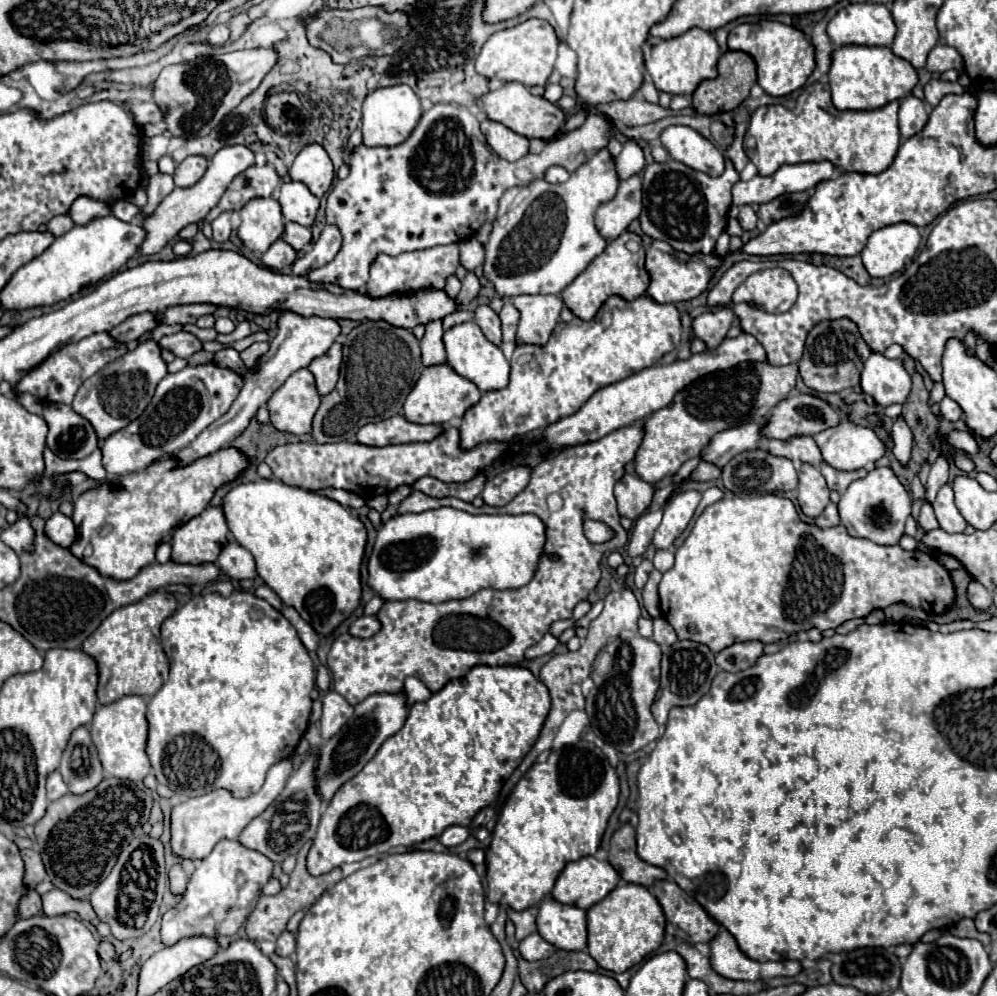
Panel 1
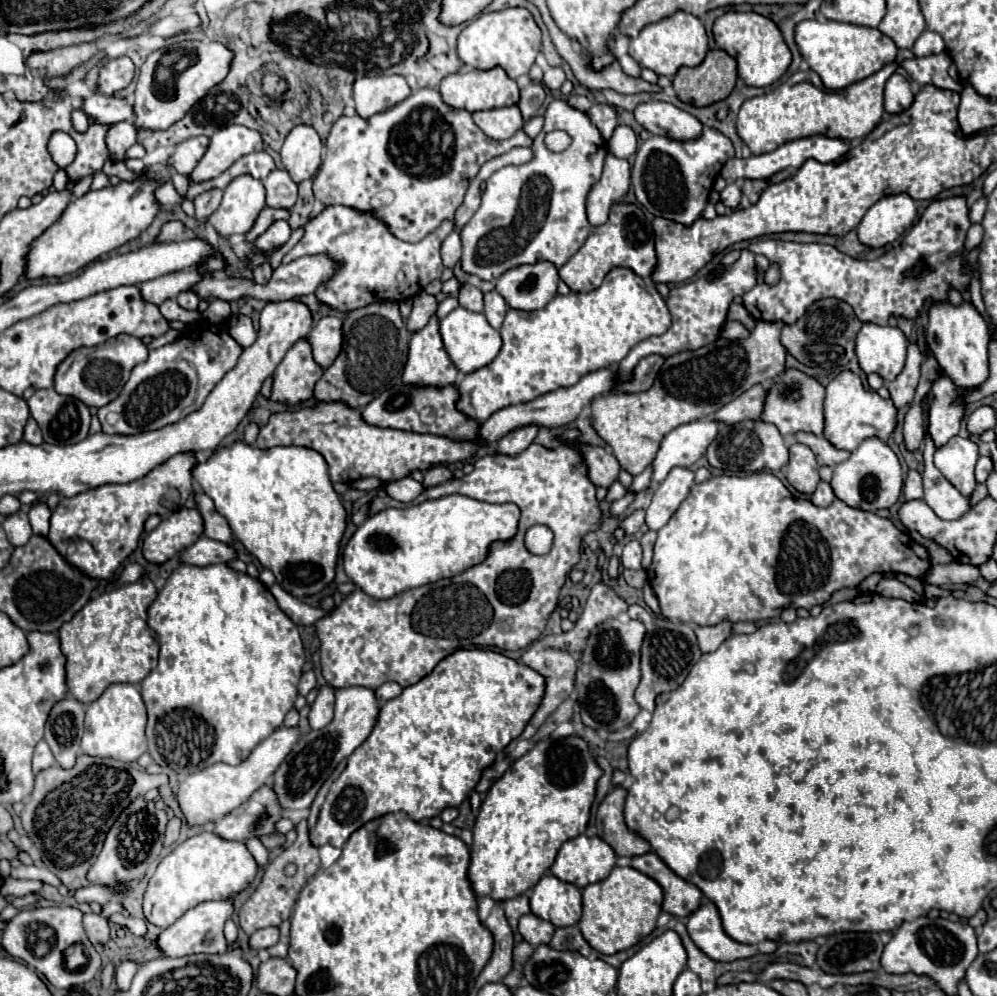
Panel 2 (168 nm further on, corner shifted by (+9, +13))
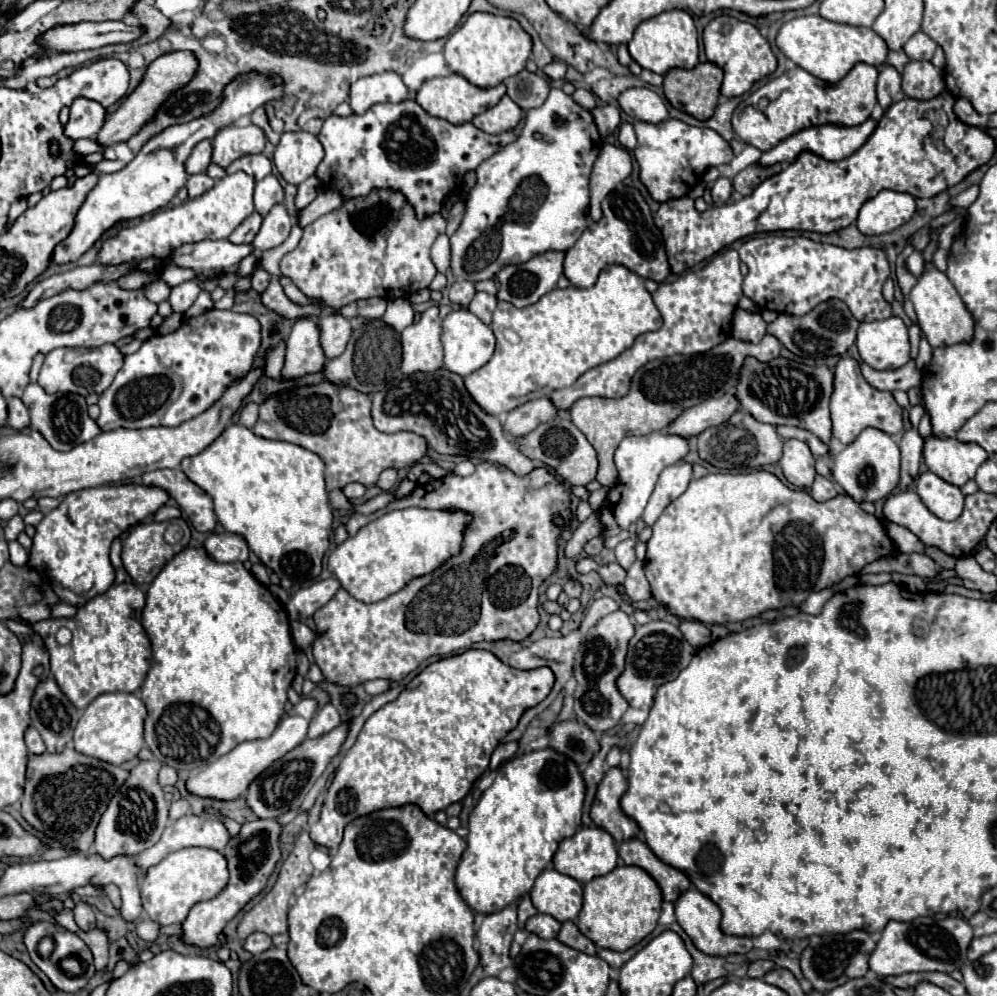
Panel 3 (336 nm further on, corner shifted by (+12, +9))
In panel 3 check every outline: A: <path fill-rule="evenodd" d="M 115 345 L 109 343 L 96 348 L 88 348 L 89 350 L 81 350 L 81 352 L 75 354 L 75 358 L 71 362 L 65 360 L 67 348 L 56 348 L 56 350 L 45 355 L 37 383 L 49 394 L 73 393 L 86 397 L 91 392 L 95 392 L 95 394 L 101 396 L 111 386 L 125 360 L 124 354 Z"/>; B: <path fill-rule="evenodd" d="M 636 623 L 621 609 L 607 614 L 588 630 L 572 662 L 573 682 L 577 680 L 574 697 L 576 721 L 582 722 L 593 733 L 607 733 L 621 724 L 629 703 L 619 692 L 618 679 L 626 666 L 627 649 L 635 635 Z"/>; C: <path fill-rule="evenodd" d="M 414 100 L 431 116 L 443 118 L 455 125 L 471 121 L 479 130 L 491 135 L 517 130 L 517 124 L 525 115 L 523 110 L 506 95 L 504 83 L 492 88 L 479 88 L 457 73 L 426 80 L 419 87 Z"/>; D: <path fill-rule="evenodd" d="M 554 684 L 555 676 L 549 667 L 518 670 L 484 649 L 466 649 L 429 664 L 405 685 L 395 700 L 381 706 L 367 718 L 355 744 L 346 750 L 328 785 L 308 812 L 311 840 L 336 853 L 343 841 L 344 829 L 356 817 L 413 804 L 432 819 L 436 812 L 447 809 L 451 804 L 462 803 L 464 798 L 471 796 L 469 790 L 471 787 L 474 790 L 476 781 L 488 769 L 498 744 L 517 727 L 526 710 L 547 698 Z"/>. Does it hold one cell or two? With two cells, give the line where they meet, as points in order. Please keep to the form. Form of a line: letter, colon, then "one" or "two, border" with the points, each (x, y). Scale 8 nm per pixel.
A: one
B: one
C: two, border (506, 95), (488, 108), (470, 120)
D: one

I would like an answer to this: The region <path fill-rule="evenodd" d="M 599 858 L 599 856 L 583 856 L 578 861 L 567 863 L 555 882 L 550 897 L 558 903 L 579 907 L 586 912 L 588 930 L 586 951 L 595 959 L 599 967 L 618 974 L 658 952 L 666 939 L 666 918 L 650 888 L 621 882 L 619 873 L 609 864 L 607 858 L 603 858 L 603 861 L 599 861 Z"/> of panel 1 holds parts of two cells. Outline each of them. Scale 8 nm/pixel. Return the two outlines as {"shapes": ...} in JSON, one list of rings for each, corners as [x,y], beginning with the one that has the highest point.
{"shapes":[[[[583,856],[578,861],[567,863],[555,882],[550,897],[558,903],[579,907],[585,912],[595,903],[599,903],[621,883],[619,873],[609,864],[607,858],[603,858],[603,861],[599,861],[599,858],[599,856]]],[[[621,882],[613,891],[586,911],[588,944],[586,951],[597,965],[613,973],[623,973],[657,953],[666,939],[666,918],[650,888]]]]}

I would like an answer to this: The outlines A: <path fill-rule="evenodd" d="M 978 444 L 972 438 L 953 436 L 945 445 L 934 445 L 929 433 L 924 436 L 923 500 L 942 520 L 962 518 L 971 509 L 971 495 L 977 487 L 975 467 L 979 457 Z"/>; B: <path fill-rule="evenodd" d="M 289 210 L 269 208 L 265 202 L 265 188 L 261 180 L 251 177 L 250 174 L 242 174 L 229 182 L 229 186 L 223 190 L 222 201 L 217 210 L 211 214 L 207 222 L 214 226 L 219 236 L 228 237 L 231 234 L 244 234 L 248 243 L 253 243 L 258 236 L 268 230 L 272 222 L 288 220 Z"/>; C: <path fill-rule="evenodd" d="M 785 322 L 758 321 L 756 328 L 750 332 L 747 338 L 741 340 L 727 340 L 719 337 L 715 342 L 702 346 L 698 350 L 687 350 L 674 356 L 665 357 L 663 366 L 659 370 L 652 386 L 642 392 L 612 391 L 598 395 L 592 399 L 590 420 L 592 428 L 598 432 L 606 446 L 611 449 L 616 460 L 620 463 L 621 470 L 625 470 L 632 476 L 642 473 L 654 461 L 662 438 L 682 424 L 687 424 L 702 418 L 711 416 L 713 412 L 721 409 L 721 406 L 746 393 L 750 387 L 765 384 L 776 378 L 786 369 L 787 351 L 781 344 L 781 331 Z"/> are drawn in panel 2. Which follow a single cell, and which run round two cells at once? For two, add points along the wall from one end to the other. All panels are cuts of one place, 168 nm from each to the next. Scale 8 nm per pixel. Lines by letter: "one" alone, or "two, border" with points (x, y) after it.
A: two, border (936, 446), (932, 455), (933, 465), (961, 493), (970, 496)
B: two, border (266, 204), (257, 214), (245, 235)
C: one

